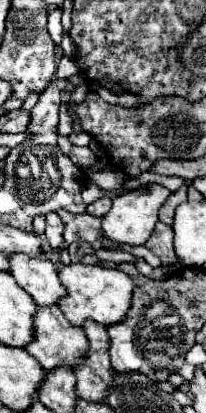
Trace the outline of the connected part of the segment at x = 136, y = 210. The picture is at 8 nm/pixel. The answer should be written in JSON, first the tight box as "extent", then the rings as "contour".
{"extent":[102,184,170,250],"contour":[[[150,184],[150,190],[144,188],[144,190],[128,192],[128,194],[114,198],[112,210],[102,218],[102,236],[108,242],[112,242],[110,246],[104,246],[104,248],[116,250],[120,246],[142,246],[150,238],[154,224],[158,222],[158,208],[164,204],[168,196],[170,196],[170,190],[158,184]]]}

